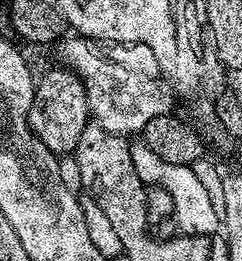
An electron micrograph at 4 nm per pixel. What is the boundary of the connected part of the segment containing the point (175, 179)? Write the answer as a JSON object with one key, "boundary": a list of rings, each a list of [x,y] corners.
{"boundary":[[[143,142],[133,143],[130,147],[130,162],[134,162],[134,170],[138,170],[138,178],[146,186],[157,184],[168,195],[172,203],[172,212],[176,215],[176,224],[181,228],[183,235],[188,238],[212,238],[215,232],[222,228],[222,212],[216,208],[213,193],[208,192],[206,185],[200,181],[197,170],[190,164],[175,164],[174,162],[162,162],[150,146]]]}

